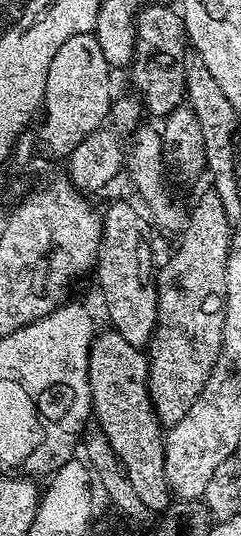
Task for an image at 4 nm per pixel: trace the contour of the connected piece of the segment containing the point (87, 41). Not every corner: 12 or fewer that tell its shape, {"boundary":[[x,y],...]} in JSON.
{"boundary":[[95,34],[54,53],[42,122],[60,157],[108,118]]}

